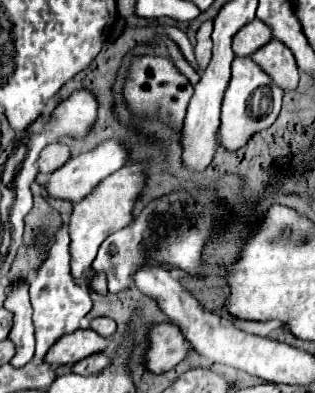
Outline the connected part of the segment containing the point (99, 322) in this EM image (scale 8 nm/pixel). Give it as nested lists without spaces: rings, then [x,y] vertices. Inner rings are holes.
[[[93,318],[89,326],[91,326],[95,332],[99,332],[99,336],[103,336],[103,338],[109,338],[111,334],[117,332],[117,324],[115,324],[115,320],[111,320],[111,318]]]

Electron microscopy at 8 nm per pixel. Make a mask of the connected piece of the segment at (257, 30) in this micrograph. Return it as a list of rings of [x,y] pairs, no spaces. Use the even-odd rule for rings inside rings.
[[[255,18],[233,36],[233,52],[235,56],[251,56],[259,48],[263,48],[271,38],[271,28],[259,18]]]

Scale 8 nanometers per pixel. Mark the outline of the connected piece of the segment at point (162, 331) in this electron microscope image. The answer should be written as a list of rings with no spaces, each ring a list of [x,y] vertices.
[[[159,324],[151,330],[151,350],[147,352],[147,368],[155,374],[171,370],[185,354],[185,336],[173,324]]]

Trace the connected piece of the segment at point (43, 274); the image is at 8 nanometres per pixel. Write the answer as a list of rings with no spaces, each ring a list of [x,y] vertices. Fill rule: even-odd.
[[[67,224],[57,232],[57,240],[53,248],[49,250],[49,258],[43,262],[39,268],[37,276],[31,280],[31,306],[33,306],[33,324],[35,324],[35,340],[37,340],[37,350],[33,356],[35,364],[43,362],[45,352],[53,346],[57,338],[63,334],[69,334],[77,328],[83,326],[83,318],[91,310],[91,298],[85,286],[77,284],[73,276],[69,276],[69,234],[67,234]]]

